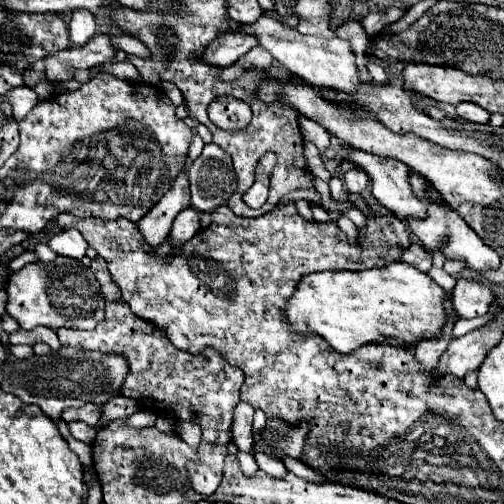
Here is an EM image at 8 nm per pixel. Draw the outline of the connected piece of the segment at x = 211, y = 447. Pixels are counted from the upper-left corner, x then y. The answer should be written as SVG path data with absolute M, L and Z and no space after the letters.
M101 256L91 260L91 270L101 284L101 292L105 294L105 318L95 326L93 332L85 330L71 330L59 328L57 336L61 346L81 348L81 350L99 350L99 352L119 352L129 360L129 376L123 384L121 394L127 398L137 400L139 406L151 410L153 414L161 416L161 412L179 414L179 416L161 416L171 422L195 422L203 430L203 438L199 444L199 464L191 464L189 476L193 490L211 496L223 472L223 460L229 454L227 446L231 442L231 424L233 424L233 410L239 404L239 390L245 380L243 370L227 364L221 354L215 350L205 350L201 356L187 354L177 350L165 336L163 330L153 326L147 320L137 318L127 304L123 304L119 286L113 282L107 262Z

